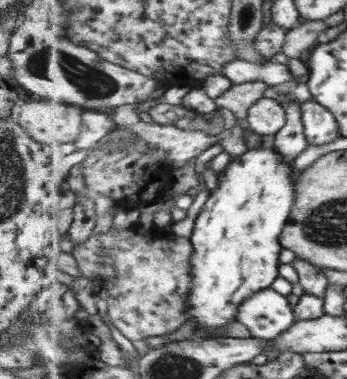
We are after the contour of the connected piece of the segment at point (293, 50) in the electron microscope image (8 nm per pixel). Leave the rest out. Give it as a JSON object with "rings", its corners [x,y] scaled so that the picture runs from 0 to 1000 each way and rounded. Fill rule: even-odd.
{"rings":[[[928,53],[882,55],[876,63],[856,66],[830,82],[827,113],[813,137],[830,153],[862,156],[879,135],[905,132],[919,119],[914,98],[948,77],[954,71],[942,71]]]}

